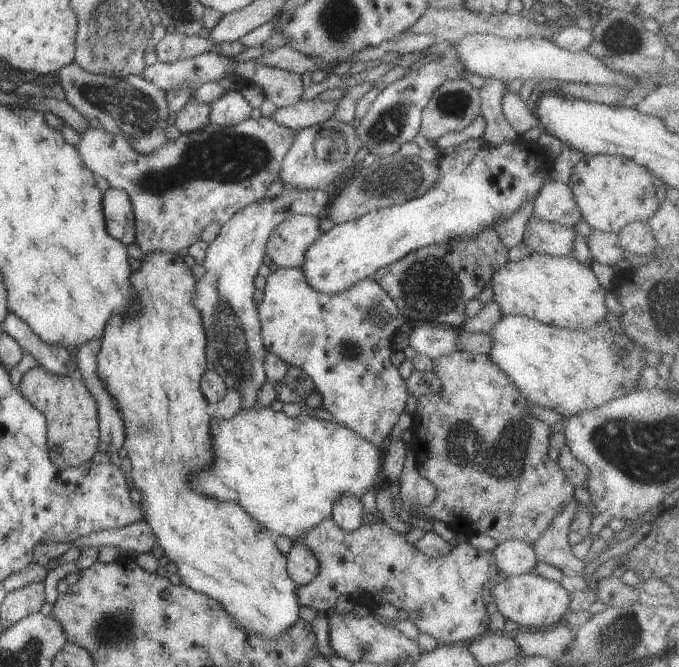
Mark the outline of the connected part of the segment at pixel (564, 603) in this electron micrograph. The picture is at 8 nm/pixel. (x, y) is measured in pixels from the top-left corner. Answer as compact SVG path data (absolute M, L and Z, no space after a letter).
M536 571L507 576L499 584L490 586L486 596L490 596L506 621L512 620L525 630L542 629L560 622L564 614L569 612L571 601L571 594L560 582L539 576Z

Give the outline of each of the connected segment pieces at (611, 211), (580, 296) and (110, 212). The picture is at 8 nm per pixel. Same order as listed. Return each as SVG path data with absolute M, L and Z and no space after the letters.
M592 154L583 156L573 167L569 180L582 216L593 230L619 234L628 223L647 222L661 205L654 176L647 168L620 155Z
M531 253L518 261L510 261L492 274L490 282L493 289L493 301L500 306L502 315L525 316L539 320L544 324L570 330L586 330L594 324L600 324L608 314L606 290L602 288L591 266L571 256L552 256Z
M110 187L103 194L102 208L104 208L108 234L126 246L134 244L136 242L135 214L128 194Z

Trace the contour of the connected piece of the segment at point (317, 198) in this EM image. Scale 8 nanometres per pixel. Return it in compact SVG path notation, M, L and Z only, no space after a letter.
M285 187L279 196L264 197L236 212L226 224L222 225L220 234L214 239L214 242L209 244L206 260L203 264L206 274L196 282L198 288L194 290L192 304L202 316L202 324L204 324L204 332L206 332L207 359L212 362L213 370L216 370L224 378L226 388L230 388L230 390L234 388L234 390L240 392L242 409L258 407L260 388L267 382L264 368L264 358L266 358L267 350L262 340L261 324L258 316L259 305L254 302L254 291L256 290L254 278L256 278L258 269L262 265L268 239L278 224L287 218L292 218L294 215L321 217L327 212L331 201L332 197L322 189L296 190L296 188Z

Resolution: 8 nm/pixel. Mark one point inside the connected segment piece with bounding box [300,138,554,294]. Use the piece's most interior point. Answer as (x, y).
(475, 187)

